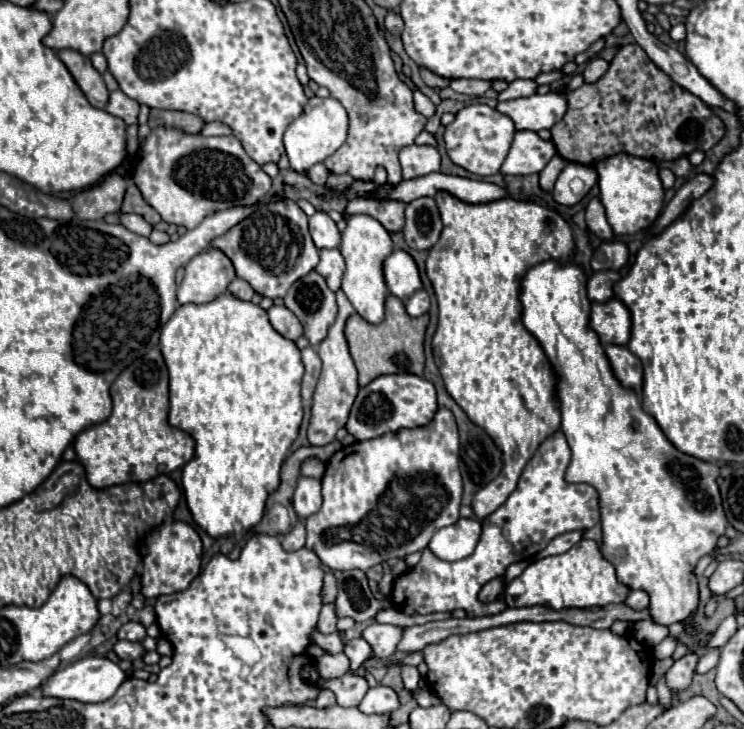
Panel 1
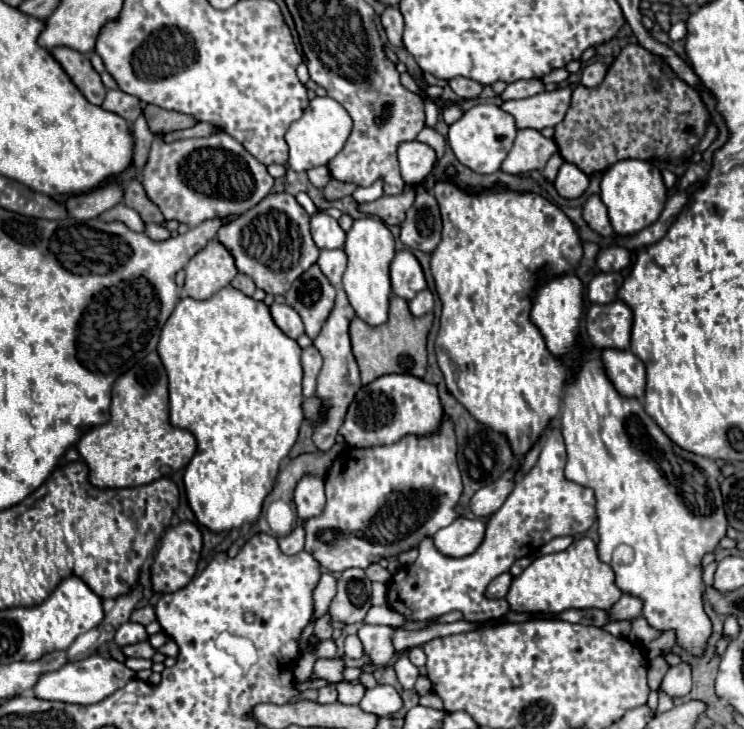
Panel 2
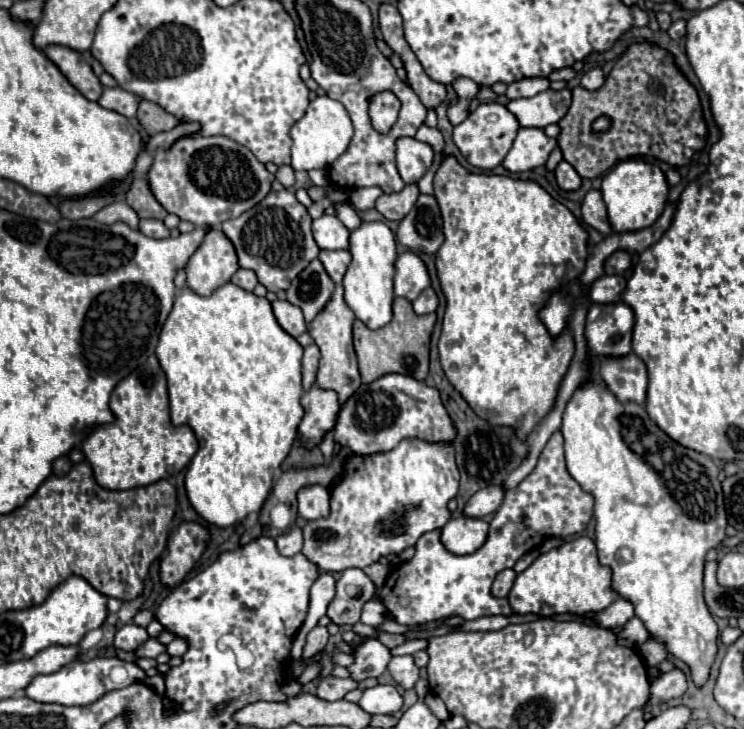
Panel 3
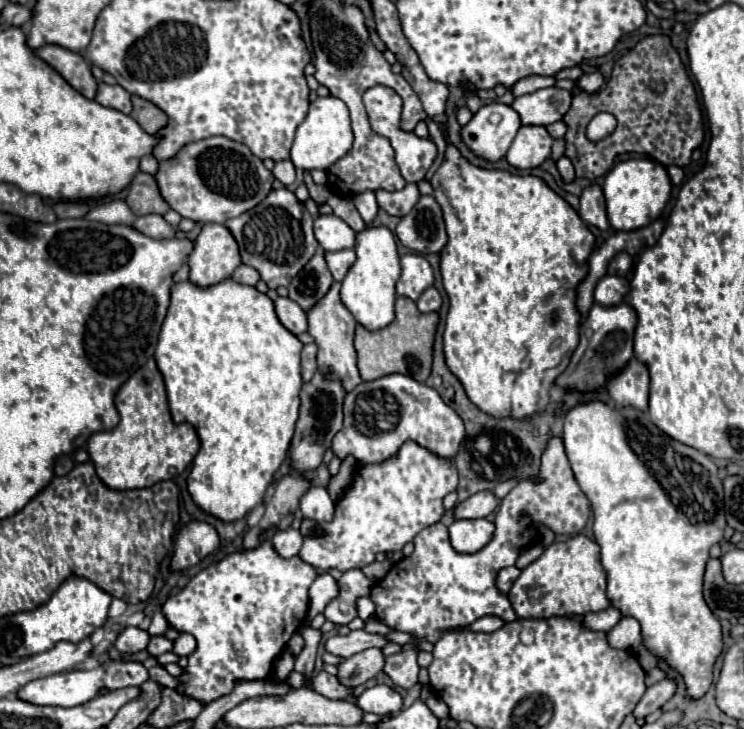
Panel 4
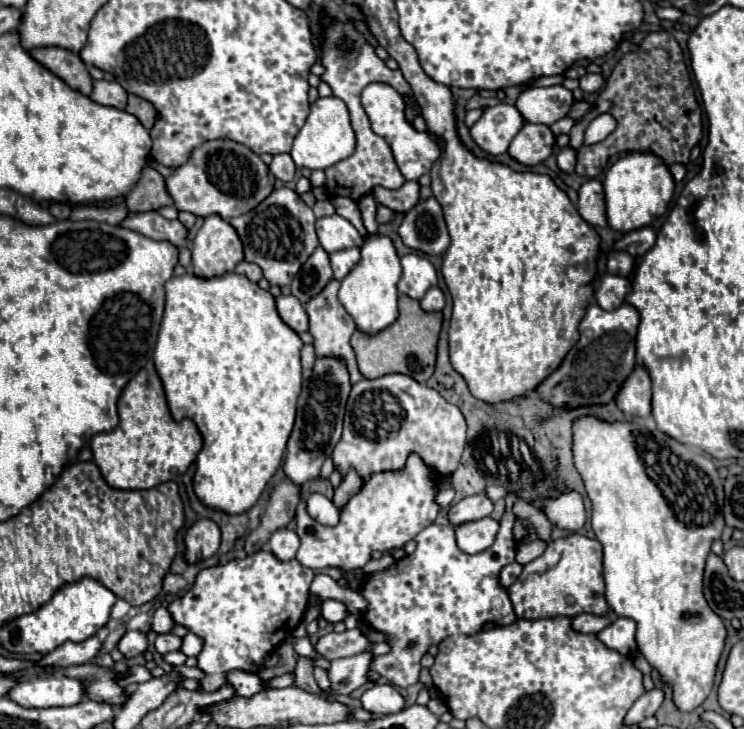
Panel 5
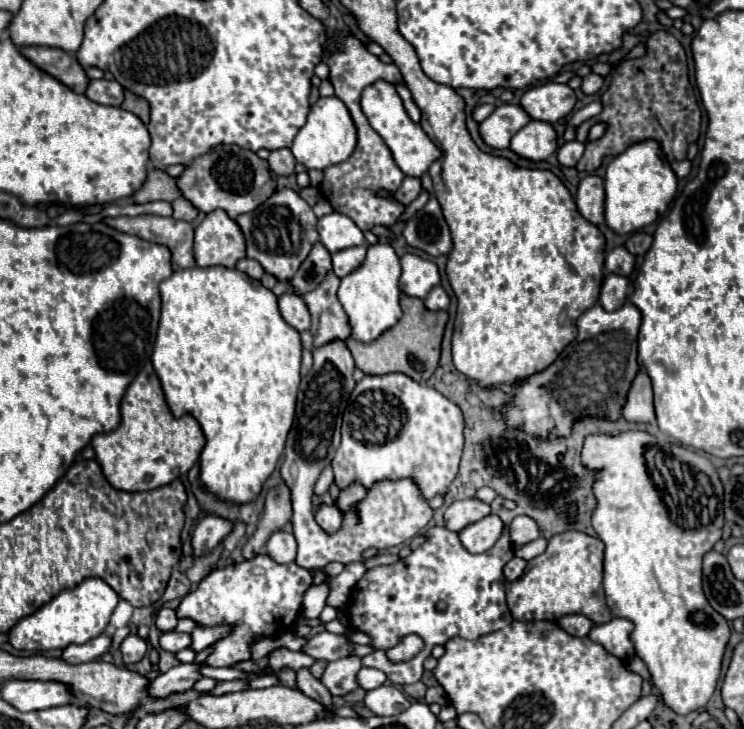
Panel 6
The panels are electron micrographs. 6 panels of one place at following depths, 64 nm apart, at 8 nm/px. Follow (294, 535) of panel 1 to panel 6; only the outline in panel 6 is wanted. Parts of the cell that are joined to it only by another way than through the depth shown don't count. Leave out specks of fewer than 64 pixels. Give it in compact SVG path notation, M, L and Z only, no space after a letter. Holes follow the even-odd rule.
M274 532L266 542L266 554L278 564L290 564L296 558L296 538L288 532Z

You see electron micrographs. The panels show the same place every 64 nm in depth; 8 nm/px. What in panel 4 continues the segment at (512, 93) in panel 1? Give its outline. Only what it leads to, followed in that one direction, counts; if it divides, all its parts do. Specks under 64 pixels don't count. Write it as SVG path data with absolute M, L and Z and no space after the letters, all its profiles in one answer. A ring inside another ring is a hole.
M528 76L528 78L522 78L518 84L514 84L512 92L514 92L514 96L522 96L522 94L530 94L530 92L536 92L540 88L548 88L548 86L554 86L554 84L556 84L556 78Z

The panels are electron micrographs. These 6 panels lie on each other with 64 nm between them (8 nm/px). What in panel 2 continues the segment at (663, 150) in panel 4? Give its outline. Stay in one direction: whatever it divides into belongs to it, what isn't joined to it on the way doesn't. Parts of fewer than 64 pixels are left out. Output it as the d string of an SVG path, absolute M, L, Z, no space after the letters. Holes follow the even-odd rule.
M628 44L598 88L578 84L566 118L556 126L554 134L562 158L590 176L626 158L684 164L694 152L704 152L718 136L718 130L708 124L710 116L700 94L664 64L644 46Z

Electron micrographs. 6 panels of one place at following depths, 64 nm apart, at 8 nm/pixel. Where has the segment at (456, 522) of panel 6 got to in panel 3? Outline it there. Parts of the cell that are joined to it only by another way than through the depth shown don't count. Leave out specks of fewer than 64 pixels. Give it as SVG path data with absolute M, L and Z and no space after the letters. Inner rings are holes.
M500 486L482 488L466 502L462 514L470 518L484 518L498 510L498 506L502 504L502 498L504 498L504 490Z

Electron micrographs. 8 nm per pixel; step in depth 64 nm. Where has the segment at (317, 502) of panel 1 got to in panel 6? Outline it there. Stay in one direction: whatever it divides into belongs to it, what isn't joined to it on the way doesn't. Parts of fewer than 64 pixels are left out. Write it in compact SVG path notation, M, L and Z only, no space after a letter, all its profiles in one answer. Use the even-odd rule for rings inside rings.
M320 506L316 514L316 522L322 530L326 530L326 534L334 534L342 526L342 516L336 506Z

